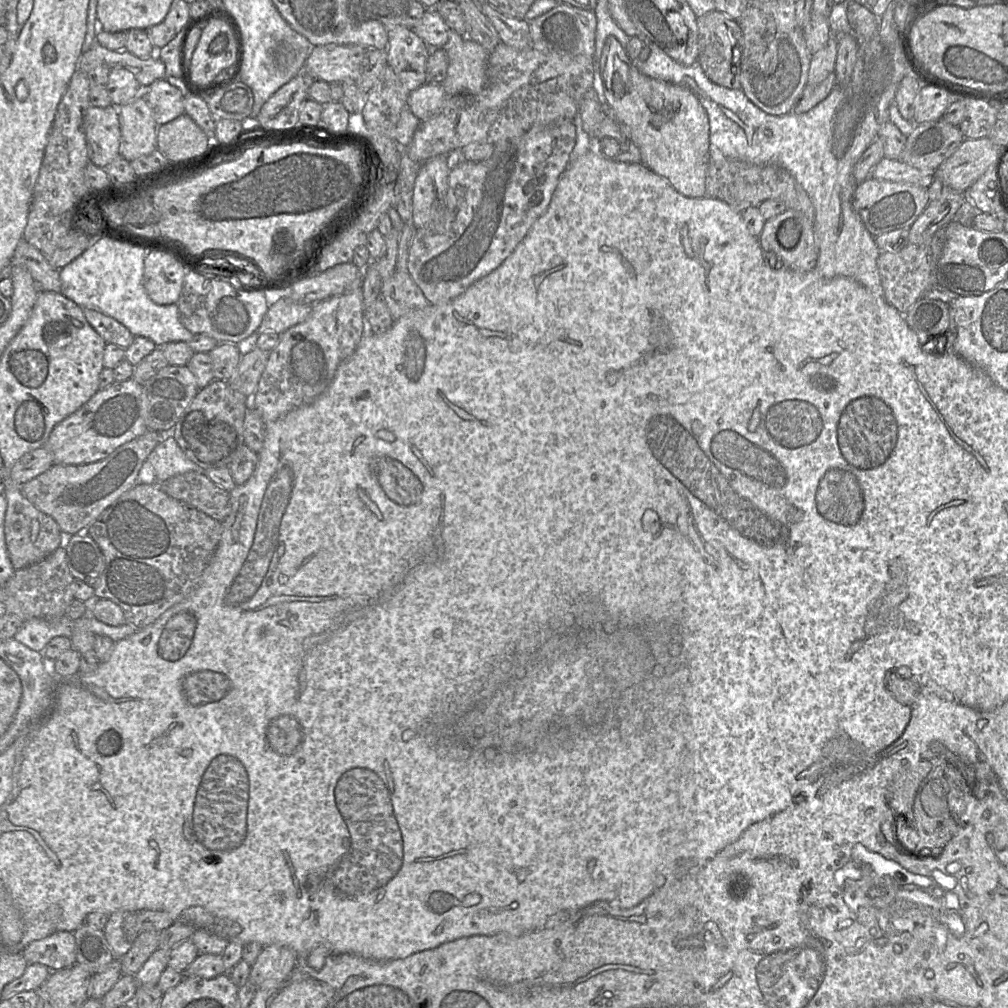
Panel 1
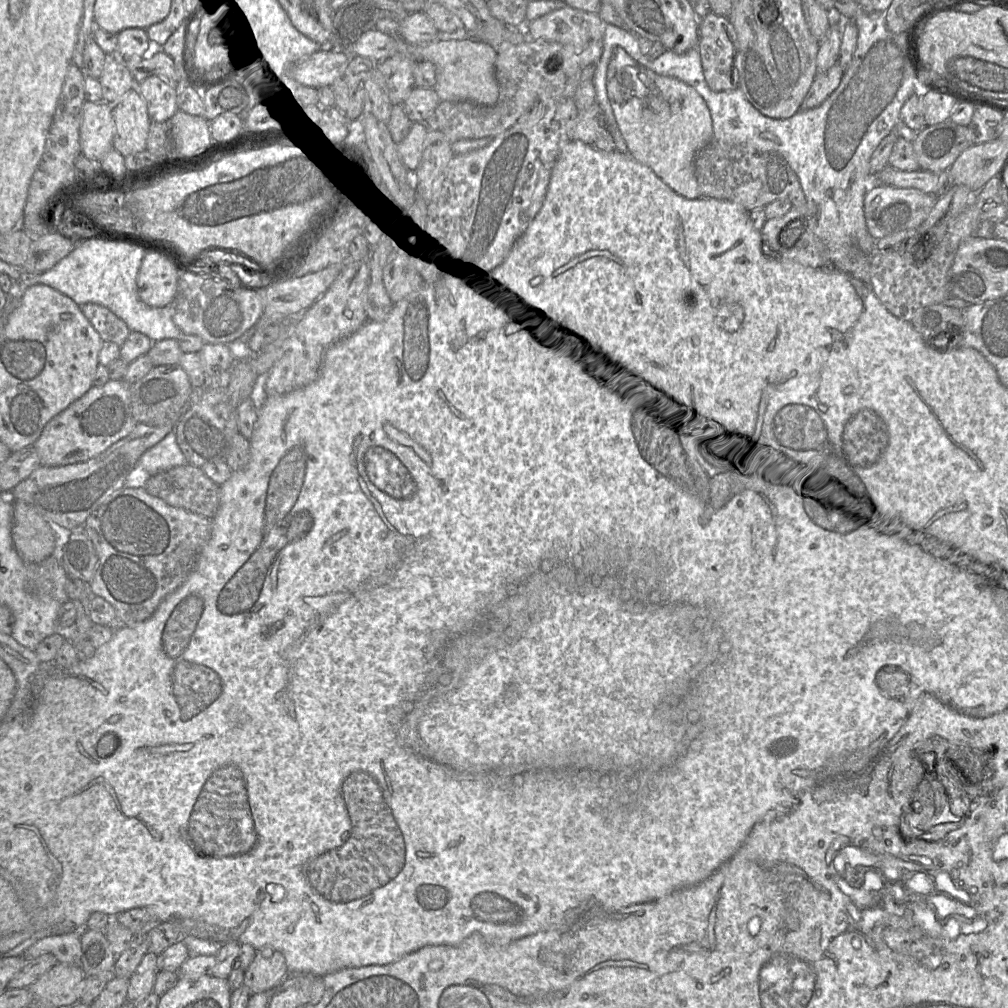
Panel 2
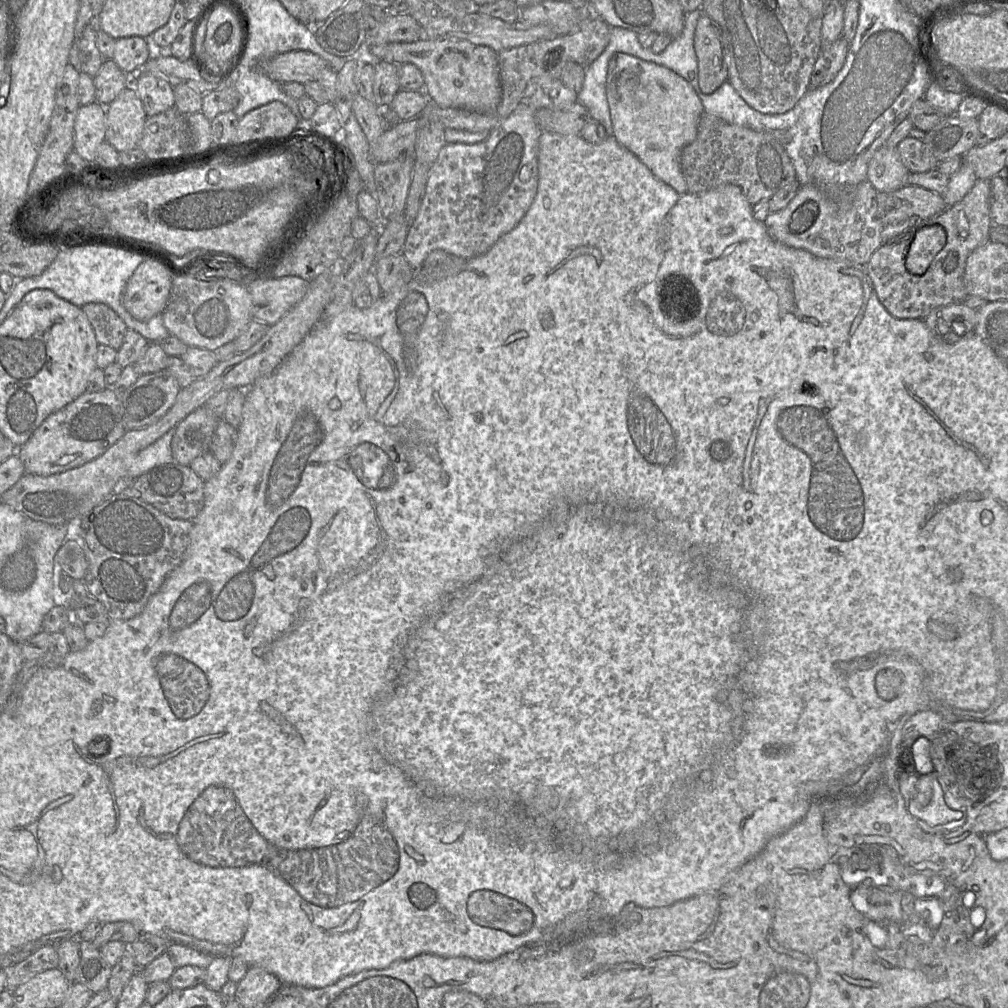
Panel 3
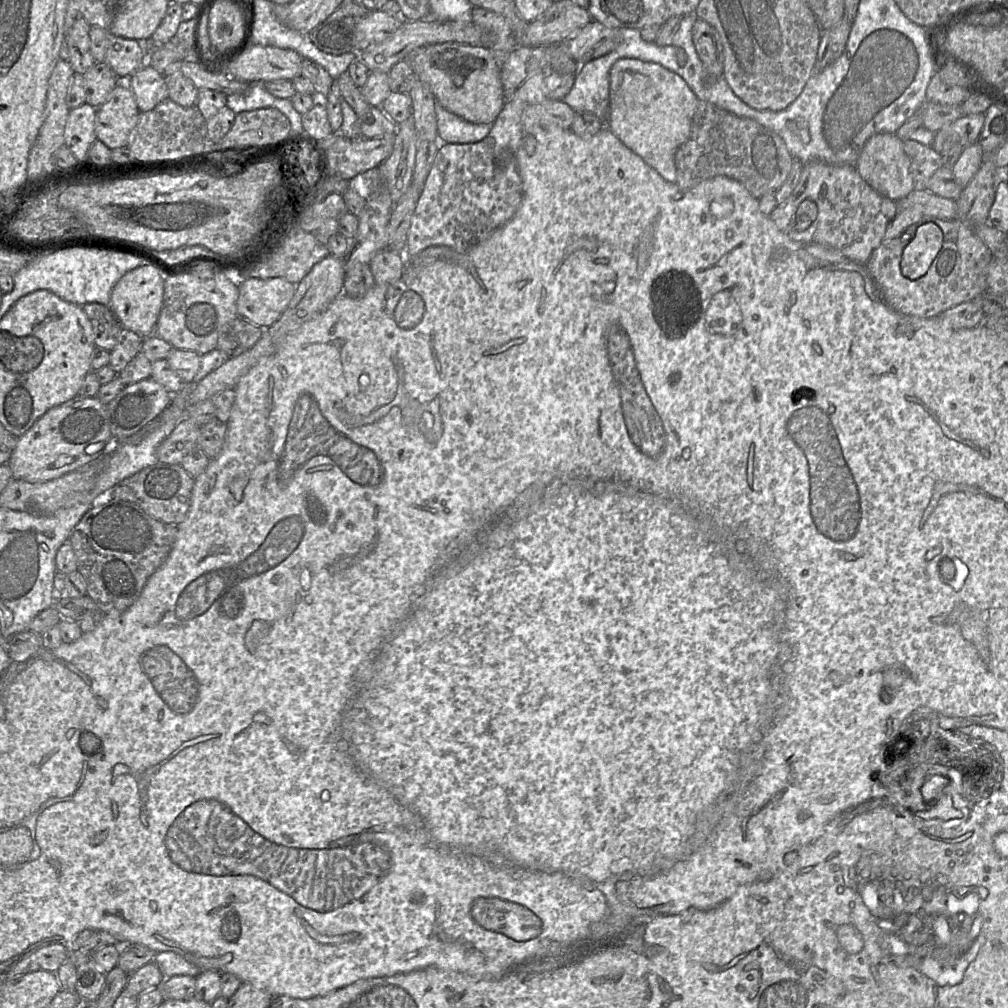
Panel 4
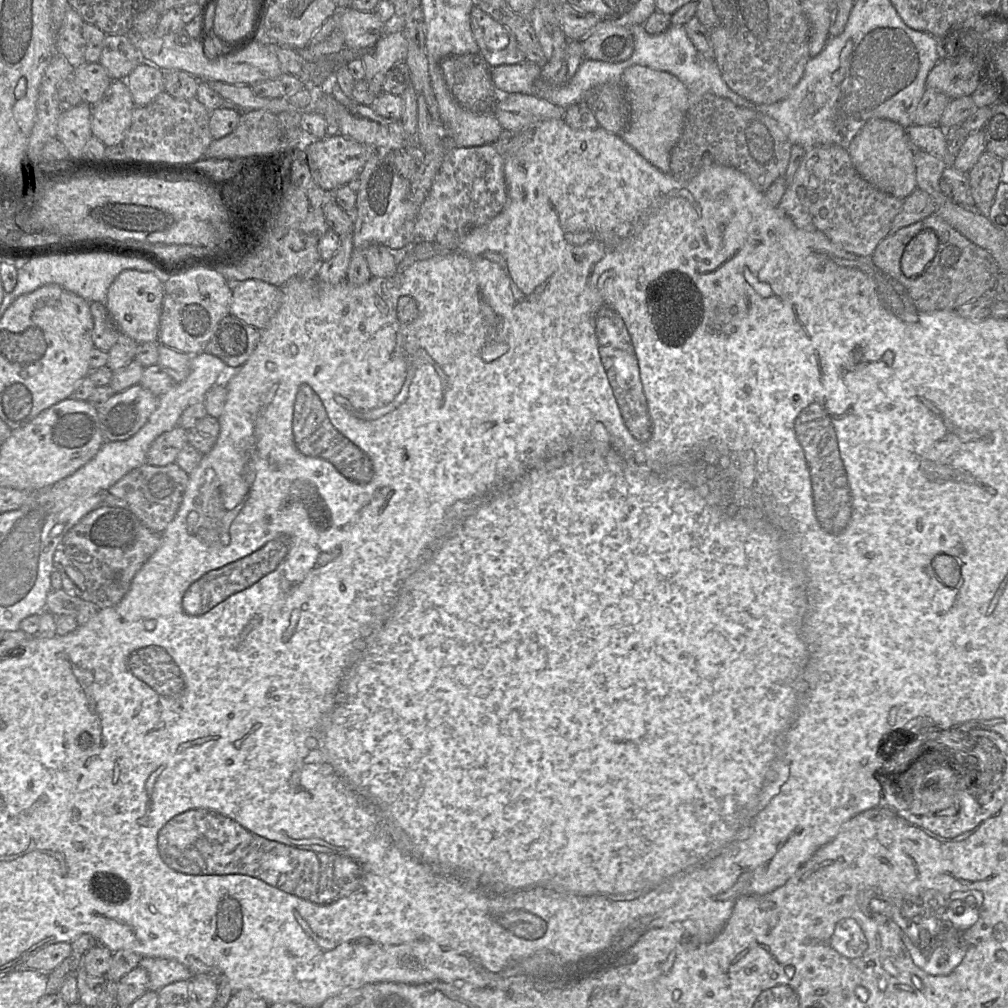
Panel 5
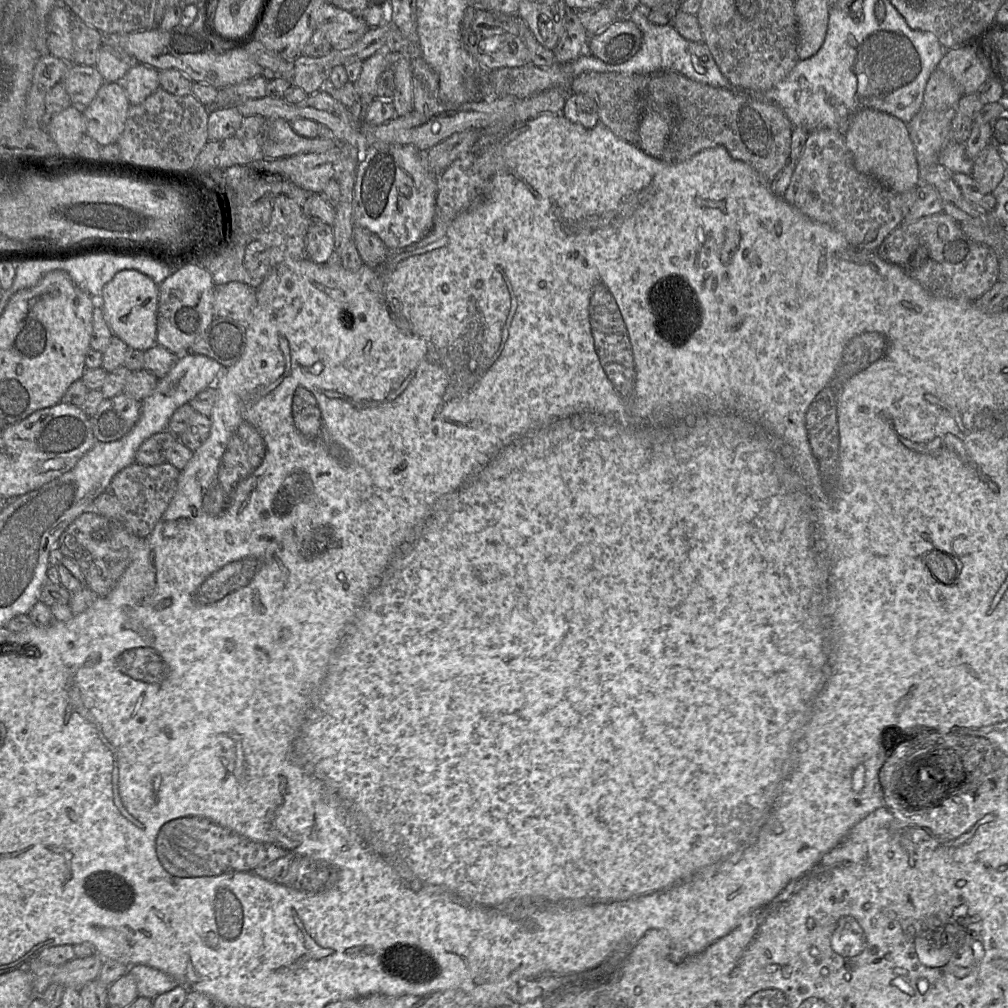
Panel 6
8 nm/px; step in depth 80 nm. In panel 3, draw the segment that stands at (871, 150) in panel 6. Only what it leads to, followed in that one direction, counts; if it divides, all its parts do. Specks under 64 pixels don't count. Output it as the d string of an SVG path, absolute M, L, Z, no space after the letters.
M884 145L868 164L867 180L877 192L893 192L908 185L909 174L897 148Z

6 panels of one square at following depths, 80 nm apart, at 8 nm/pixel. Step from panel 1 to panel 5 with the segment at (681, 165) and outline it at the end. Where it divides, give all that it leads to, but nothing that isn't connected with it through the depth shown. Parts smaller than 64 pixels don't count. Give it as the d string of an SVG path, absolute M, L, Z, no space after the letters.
M641 65L627 68L621 84L630 107L629 123L621 138L661 172L670 173L670 152L684 128L689 90L676 76Z

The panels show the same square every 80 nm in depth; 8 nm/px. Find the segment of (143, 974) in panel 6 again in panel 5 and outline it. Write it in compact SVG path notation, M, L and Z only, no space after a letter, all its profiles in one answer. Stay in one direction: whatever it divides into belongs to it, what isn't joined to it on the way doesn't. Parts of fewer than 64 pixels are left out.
M142 957L139 967L143 967L149 976L148 990L158 992L164 986L181 980L190 980L193 977L191 971L182 963L167 958Z

